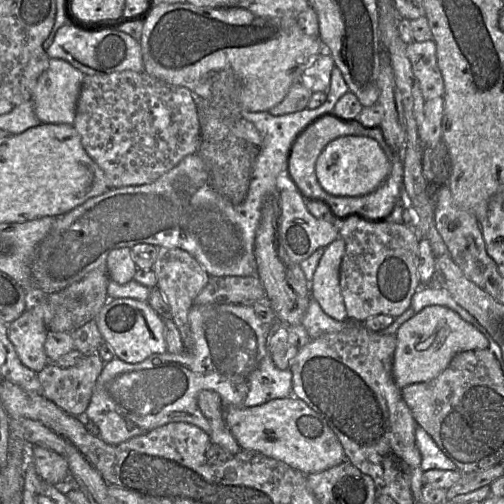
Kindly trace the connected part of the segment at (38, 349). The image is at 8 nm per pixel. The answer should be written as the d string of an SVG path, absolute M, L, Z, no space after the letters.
M30 307L8 324L8 337L19 359L36 373L49 362L44 348L47 334L43 318Z

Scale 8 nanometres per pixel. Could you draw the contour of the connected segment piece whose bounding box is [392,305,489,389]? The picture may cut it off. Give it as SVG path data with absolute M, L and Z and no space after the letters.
M441 305L426 306L405 321L396 332L392 374L402 389L413 383L426 382L439 375L459 352L488 349L488 339L452 309Z

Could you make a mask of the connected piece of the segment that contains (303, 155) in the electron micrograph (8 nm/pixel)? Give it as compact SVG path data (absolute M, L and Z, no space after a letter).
M327 116L311 126L295 144L288 162L287 177L292 177L304 189L321 189L325 195L339 198L327 193L319 184L315 165L322 150L332 140L346 135L366 136L376 140L375 132L361 125L340 121Z

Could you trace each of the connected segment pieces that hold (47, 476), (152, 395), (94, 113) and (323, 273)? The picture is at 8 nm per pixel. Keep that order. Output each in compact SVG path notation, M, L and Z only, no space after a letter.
M34 445L33 459L37 474L49 484L55 486L70 475L67 459L53 450Z
M194 304L189 311L189 324L194 338L192 351L156 353L135 364L117 357L104 363L82 417L97 425L101 440L112 445L120 444L171 422L195 425L209 435L210 423L197 404L201 390L217 392L224 408L252 407L292 395L292 372L290 369L281 370L273 363L266 345L269 325L264 325L258 319L251 304Z
M146 72L85 75L73 122L87 154L103 170L109 189L149 184L174 168L182 159L197 153L201 143L198 99L184 86L177 86Z
M338 236L324 248L324 252L310 281L311 298L315 299L329 317L348 319L340 289L340 266L345 252L345 242Z

